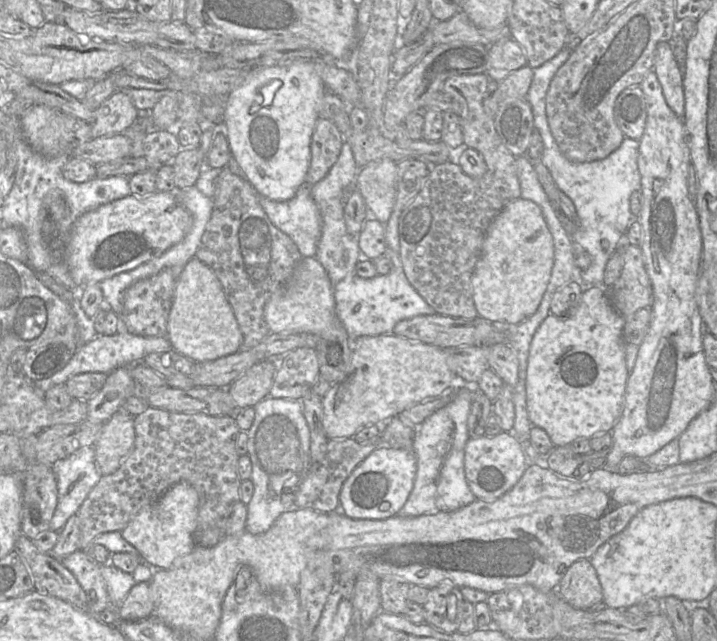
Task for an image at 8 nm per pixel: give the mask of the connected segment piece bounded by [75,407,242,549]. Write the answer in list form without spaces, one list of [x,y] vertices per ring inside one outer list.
[[[148,407],[144,412],[138,414],[134,419],[135,426],[135,442],[134,447],[121,466],[114,473],[102,476],[97,485],[89,492],[86,499],[79,507],[76,512],[76,516],[79,518],[79,526],[81,530],[81,549],[85,549],[91,543],[91,541],[102,533],[107,532],[121,532],[124,530],[130,521],[137,515],[137,513],[145,506],[155,502],[159,499],[171,486],[180,482],[186,481],[192,485],[198,495],[199,495],[199,506],[198,506],[198,518],[197,526],[193,533],[193,541],[196,547],[213,547],[218,544],[225,536],[225,530],[227,525],[227,520],[232,513],[233,506],[236,502],[240,500],[240,484],[241,479],[238,475],[238,459],[239,455],[236,452],[236,440],[241,432],[238,427],[236,420],[233,416],[210,416],[203,413],[182,413],[182,412],[172,412],[168,410],[156,409]]]

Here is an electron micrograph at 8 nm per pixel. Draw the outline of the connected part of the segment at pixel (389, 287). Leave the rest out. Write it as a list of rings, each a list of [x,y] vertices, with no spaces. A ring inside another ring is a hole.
[[[394,210],[385,223],[386,256],[391,262],[388,274],[373,278],[361,278],[349,273],[334,285],[336,314],[351,340],[361,336],[377,336],[390,334],[395,325],[405,319],[420,315],[433,315],[435,310],[419,295],[406,278],[399,257],[400,245],[398,238],[398,220],[402,211]]]

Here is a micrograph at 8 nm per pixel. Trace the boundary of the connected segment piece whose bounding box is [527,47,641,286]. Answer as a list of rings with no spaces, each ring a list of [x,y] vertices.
[[[564,47],[553,58],[533,69],[533,78],[527,94],[527,100],[532,108],[534,127],[538,129],[543,142],[541,161],[550,172],[557,187],[574,203],[576,208],[578,225],[572,235],[572,242],[579,244],[591,257],[591,264],[585,270],[581,270],[579,267],[575,266],[574,258],[573,281],[584,286],[603,286],[606,263],[611,255],[618,250],[620,245],[622,245],[625,240],[627,229],[636,217],[630,210],[630,196],[632,192],[636,190],[640,191],[641,188],[641,177],[637,163],[639,141],[625,137],[620,146],[609,156],[592,162],[573,163],[562,155],[548,124],[546,116],[546,94],[557,70],[565,63],[571,53],[572,50]]]

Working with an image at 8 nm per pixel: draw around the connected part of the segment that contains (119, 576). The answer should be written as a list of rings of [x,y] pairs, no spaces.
[[[142,562],[132,573],[123,572],[110,564],[100,565],[100,571],[106,581],[112,602],[120,605],[135,585],[149,582],[151,578],[147,577],[147,570],[149,566]]]

